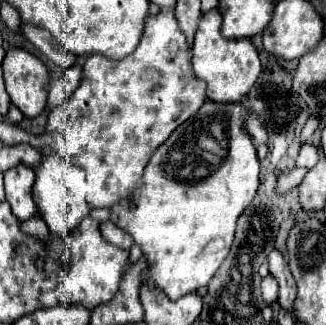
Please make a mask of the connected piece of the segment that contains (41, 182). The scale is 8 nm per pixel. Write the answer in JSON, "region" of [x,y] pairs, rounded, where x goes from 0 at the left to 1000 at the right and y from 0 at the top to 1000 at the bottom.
{"region":[[[172,474],[135,480],[123,492],[123,505],[104,517],[110,535],[110,560],[98,578],[98,603],[104,622],[117,634],[117,646],[129,652],[147,702],[160,720],[178,720],[190,732],[202,732],[202,720],[215,720],[215,708],[227,695],[239,695],[239,683],[270,665],[270,634],[264,634],[264,585],[258,585],[258,535],[252,523],[239,523],[239,511],[215,511],[202,492],[190,492]]]}

